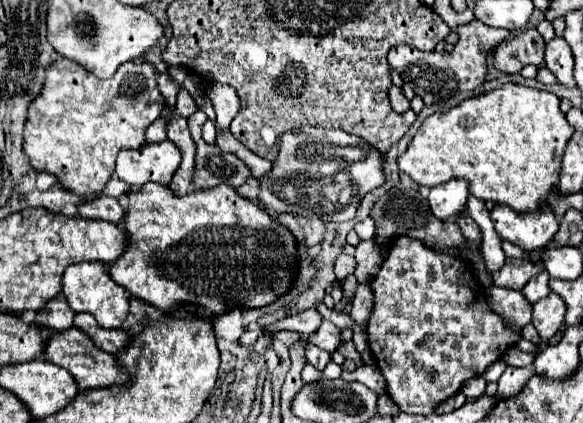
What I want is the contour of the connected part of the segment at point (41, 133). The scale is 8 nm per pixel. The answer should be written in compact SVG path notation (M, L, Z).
M58 57L48 69L40 95L28 107L28 119L24 125L24 155L38 173L50 173L58 179L58 185L80 197L100 195L106 181L114 173L114 161L120 149L136 149L144 145L146 127L160 117L164 99L156 85L156 71L148 63L124 63L118 67L112 79L94 79L64 57Z

